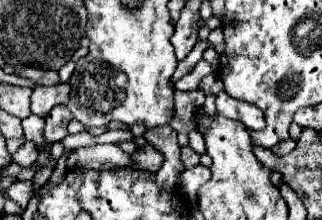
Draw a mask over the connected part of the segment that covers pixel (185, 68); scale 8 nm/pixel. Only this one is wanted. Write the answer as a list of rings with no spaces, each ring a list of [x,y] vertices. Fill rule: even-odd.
[[[207,40],[197,42],[188,56],[176,66],[176,70],[174,70],[172,78],[170,78],[170,84],[176,84],[180,78],[190,73],[196,63],[202,59],[204,51],[210,46],[211,44]]]

